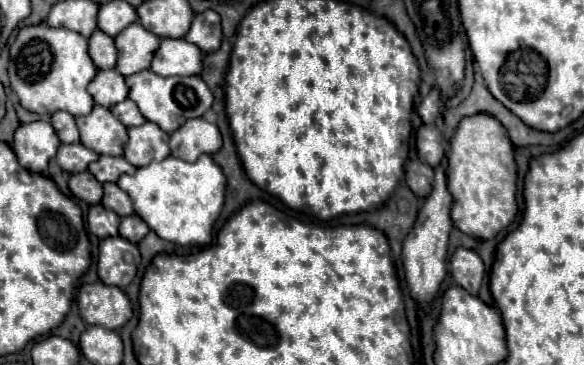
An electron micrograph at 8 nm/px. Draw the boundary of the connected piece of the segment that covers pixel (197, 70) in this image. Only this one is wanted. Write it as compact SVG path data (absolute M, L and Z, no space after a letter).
M161 38L151 70L159 76L197 76L203 72L203 52L185 38Z

